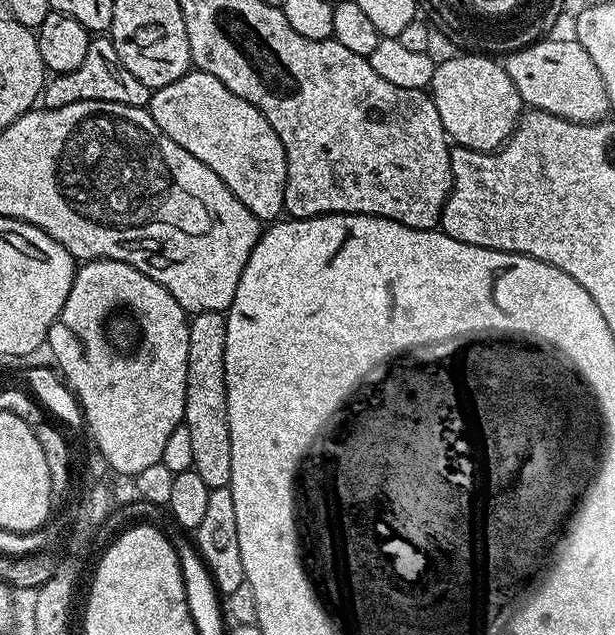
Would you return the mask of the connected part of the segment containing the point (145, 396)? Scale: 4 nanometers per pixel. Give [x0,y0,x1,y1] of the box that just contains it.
[47,259,188,474]

